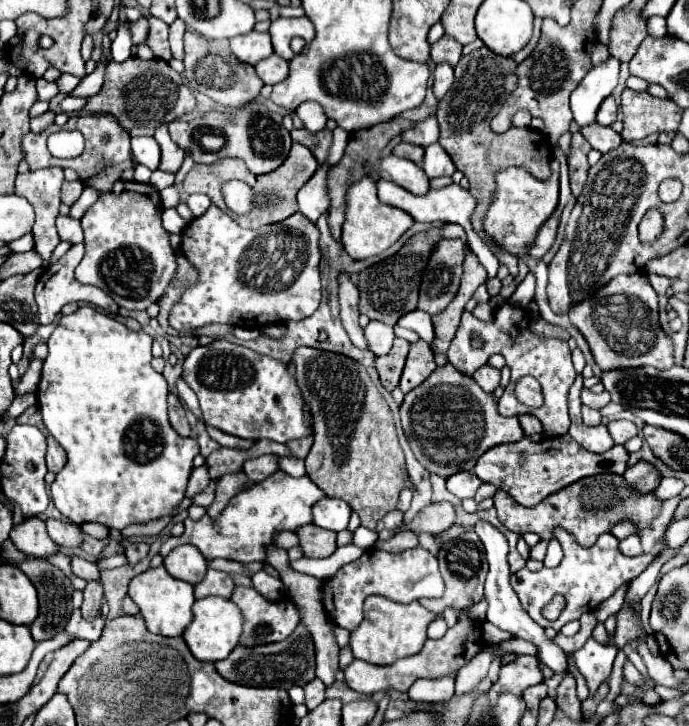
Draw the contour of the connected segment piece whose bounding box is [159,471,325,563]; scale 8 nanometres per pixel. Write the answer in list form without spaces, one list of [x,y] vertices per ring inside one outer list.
[[[277,471],[263,483],[257,483],[255,487],[235,495],[227,509],[221,513],[219,521],[211,521],[209,517],[203,517],[201,521],[185,519],[185,533],[181,537],[169,537],[161,545],[159,553],[165,557],[171,549],[191,543],[205,555],[205,559],[223,557],[241,563],[265,561],[265,547],[271,545],[271,535],[275,531],[295,531],[297,527],[311,523],[311,509],[323,497],[325,493],[315,487],[307,475],[291,477],[285,471]]]

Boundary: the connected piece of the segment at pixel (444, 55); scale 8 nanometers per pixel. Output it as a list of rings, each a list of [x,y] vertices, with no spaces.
[[[441,37],[437,43],[431,45],[431,59],[437,65],[439,63],[449,63],[451,67],[455,67],[457,61],[461,59],[461,49],[463,49],[463,45],[459,45],[455,39]]]

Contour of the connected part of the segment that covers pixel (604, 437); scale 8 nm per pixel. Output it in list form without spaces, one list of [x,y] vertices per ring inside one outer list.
[[[577,375],[569,391],[569,415],[571,415],[569,435],[587,451],[607,451],[615,445],[615,441],[609,435],[609,429],[604,424],[585,427],[581,421],[581,401],[579,401],[581,389],[583,389],[583,377]]]

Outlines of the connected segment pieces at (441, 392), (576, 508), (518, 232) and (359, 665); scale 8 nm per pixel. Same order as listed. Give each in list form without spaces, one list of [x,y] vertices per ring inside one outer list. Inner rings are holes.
[[[451,363],[437,367],[423,385],[405,395],[401,405],[401,425],[417,461],[439,477],[471,471],[477,459],[491,447],[513,443],[523,437],[517,417],[501,417],[495,395],[485,393],[477,381],[457,371]],[[411,417],[411,421],[407,421]]]
[[[617,473],[583,477],[583,479],[575,481],[573,485],[553,493],[551,497],[541,501],[537,507],[521,507],[519,503],[515,503],[515,499],[509,493],[505,493],[501,489],[497,489],[493,501],[495,501],[499,521],[507,529],[521,533],[521,535],[527,531],[533,531],[541,539],[551,541],[553,529],[563,527],[569,533],[573,533],[575,539],[583,547],[591,547],[601,533],[611,531],[611,527],[619,521],[635,523],[637,531],[641,533],[643,529],[647,529],[653,523],[653,519],[661,513],[661,507],[663,507],[663,501],[653,491],[651,493],[639,493],[633,485],[629,485],[625,481],[623,475],[617,475]]]
[[[551,159],[551,177],[537,181],[519,167],[509,167],[497,173],[497,195],[487,211],[485,229],[507,253],[519,255],[525,245],[537,237],[541,225],[555,213],[559,201],[559,161]]]
[[[463,609],[459,611],[457,623],[445,633],[443,639],[427,639],[423,649],[411,657],[399,659],[393,665],[387,667],[379,667],[361,659],[355,659],[347,671],[345,671],[345,681],[347,685],[357,691],[357,693],[365,693],[365,695],[373,695],[377,691],[399,691],[399,693],[407,693],[409,687],[417,681],[417,679],[439,679],[443,675],[457,675],[457,671],[473,657],[477,655],[481,649],[485,649],[485,641],[481,637],[481,625],[483,621],[473,617],[471,609]]]

